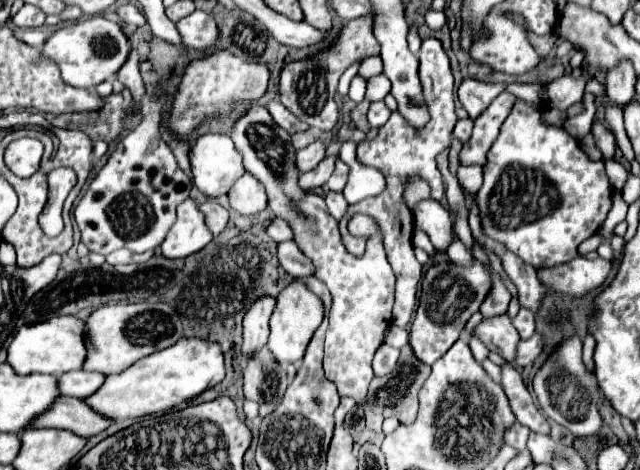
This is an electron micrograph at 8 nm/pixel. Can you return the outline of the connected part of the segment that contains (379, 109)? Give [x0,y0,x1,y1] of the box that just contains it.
[368,101,390,127]

